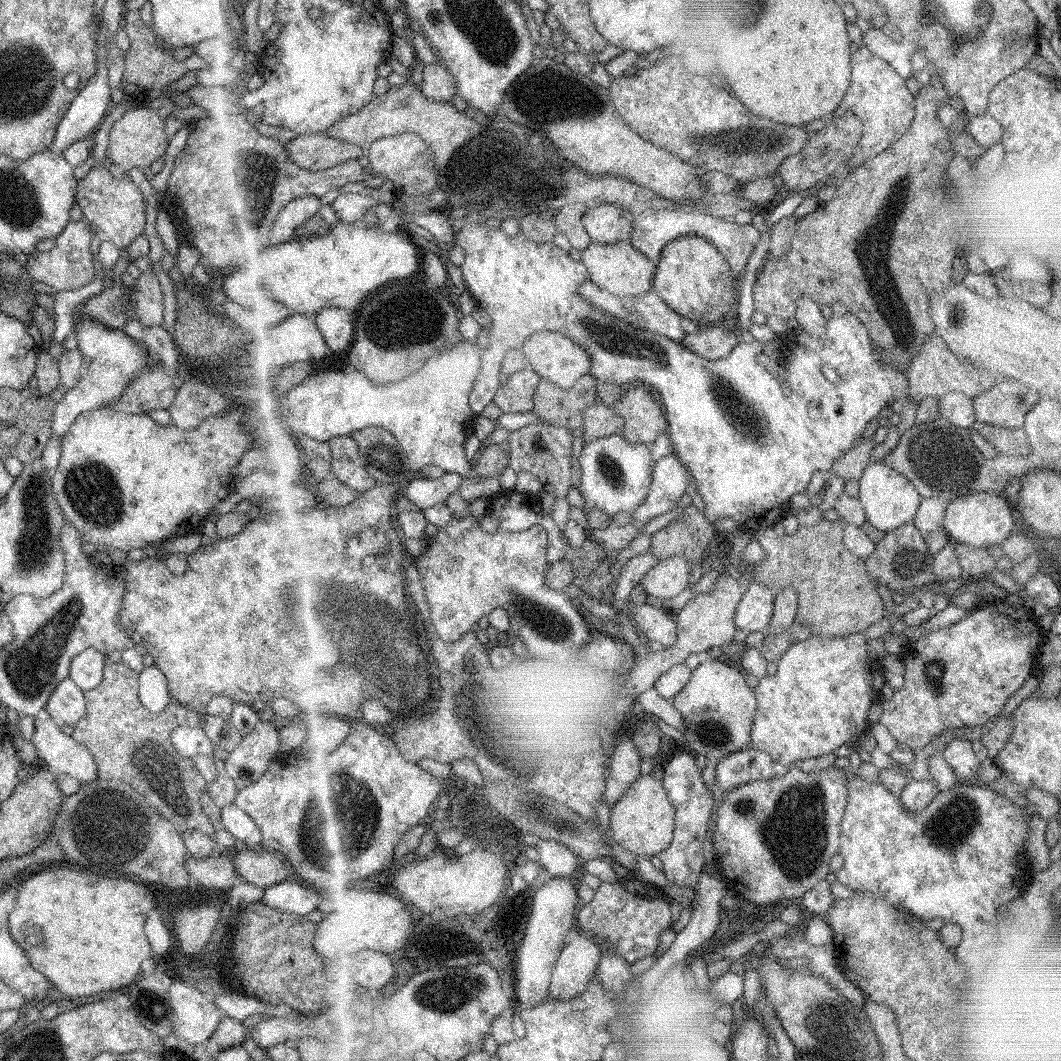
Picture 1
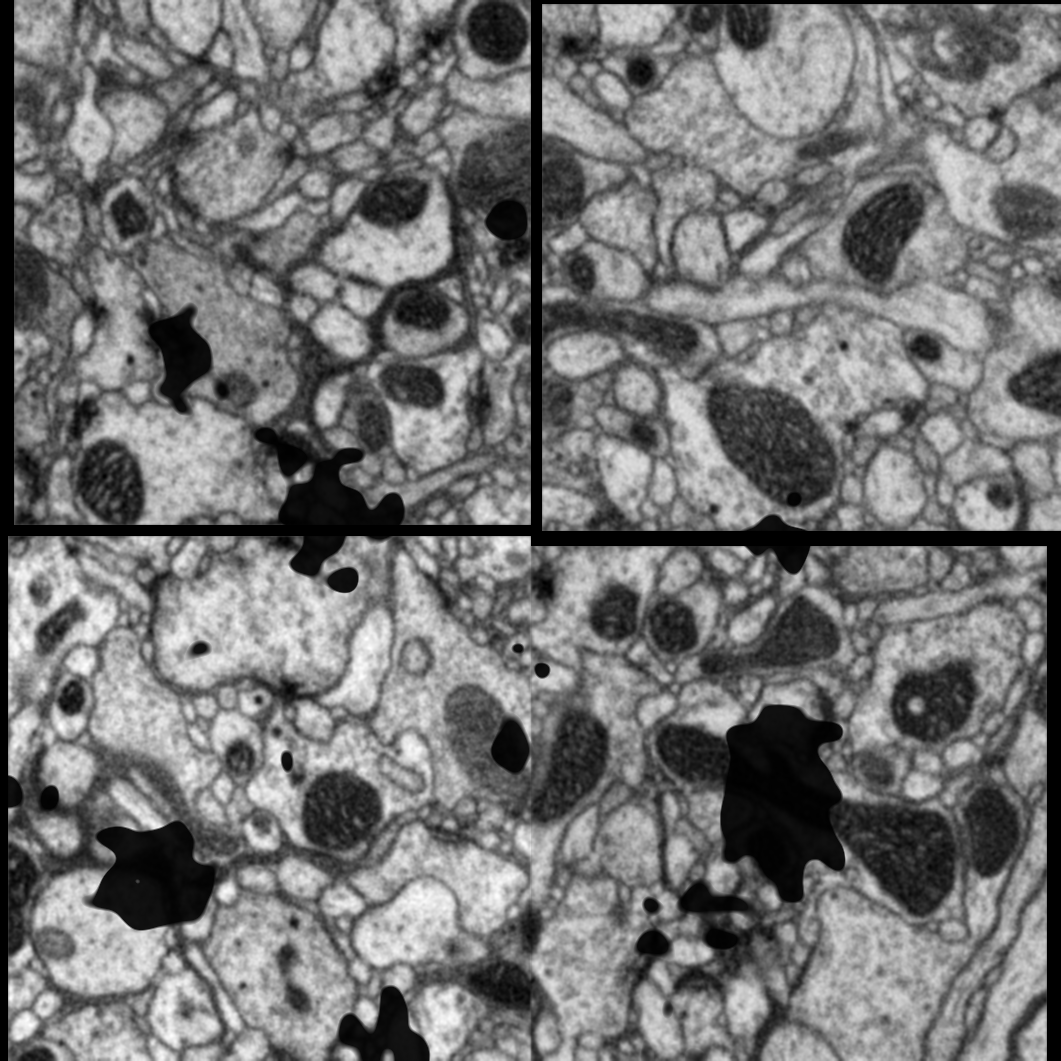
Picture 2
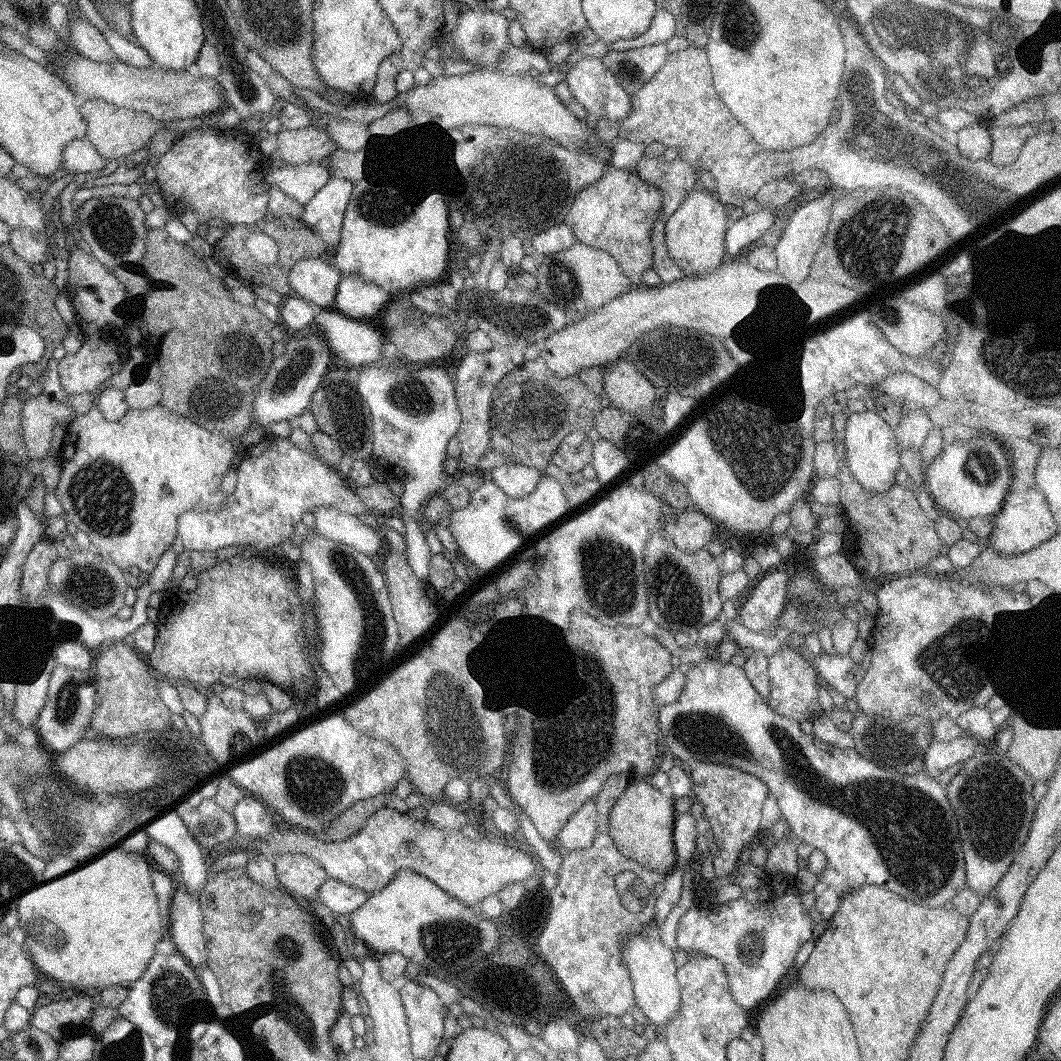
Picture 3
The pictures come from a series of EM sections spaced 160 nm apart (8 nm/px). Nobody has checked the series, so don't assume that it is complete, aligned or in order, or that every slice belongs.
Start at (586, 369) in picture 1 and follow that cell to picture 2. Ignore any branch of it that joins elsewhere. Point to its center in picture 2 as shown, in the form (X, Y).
(576, 357)

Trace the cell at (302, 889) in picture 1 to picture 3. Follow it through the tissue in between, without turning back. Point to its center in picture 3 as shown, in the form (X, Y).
(340, 898)

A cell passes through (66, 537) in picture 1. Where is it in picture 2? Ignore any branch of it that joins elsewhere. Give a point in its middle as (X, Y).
(50, 611)

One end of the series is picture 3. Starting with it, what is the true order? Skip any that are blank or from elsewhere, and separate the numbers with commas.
3, 2, 1

